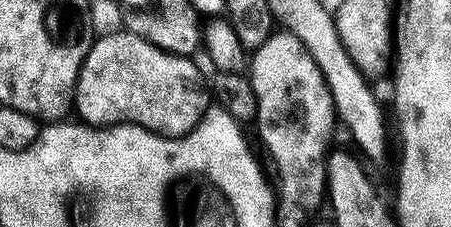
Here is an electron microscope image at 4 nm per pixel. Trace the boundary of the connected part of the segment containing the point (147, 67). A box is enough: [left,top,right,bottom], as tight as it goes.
[75,28,211,138]

